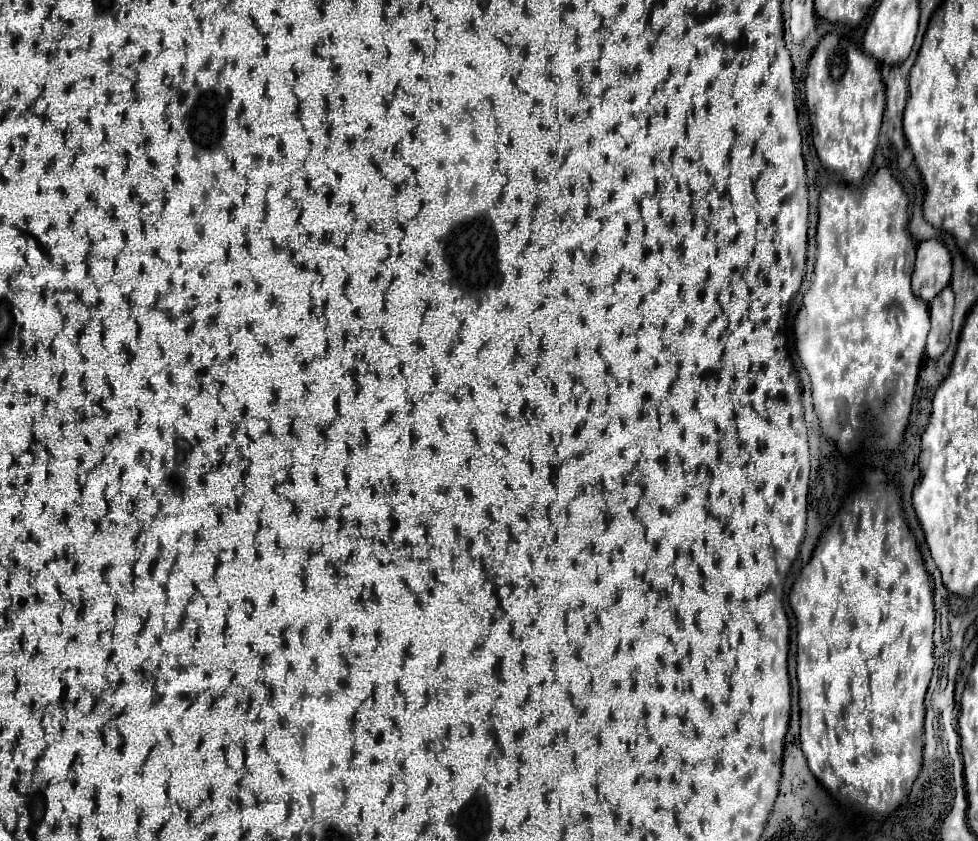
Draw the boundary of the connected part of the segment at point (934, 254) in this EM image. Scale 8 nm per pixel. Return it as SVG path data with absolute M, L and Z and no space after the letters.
M924 240L918 244L916 268L914 268L914 292L930 302L940 288L950 284L952 276L952 256L944 242L940 240Z

